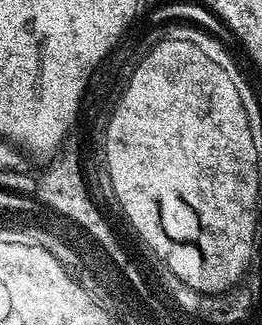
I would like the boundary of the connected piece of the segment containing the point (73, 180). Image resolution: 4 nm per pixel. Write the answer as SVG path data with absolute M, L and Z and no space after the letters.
M74 135L65 136L63 142L60 143L59 149L51 156L49 163L48 169L43 173L42 177L39 176L37 182L37 200L49 204L54 212L62 211L62 213L66 213L68 217L72 217L72 219L76 219L78 223L82 223L84 227L88 227L88 231L92 231L92 235L96 235L96 239L98 239L98 241L104 245L104 249L114 257L114 261L120 263L120 267L126 267L126 273L130 273L126 281L130 281L130 283L134 285L134 283L136 283L136 281L132 279L132 277L134 277L134 271L132 271L132 267L128 265L128 261L124 259L124 255L122 255L122 251L118 249L118 245L114 243L114 239L112 239L108 228L108 219L105 215L103 216L98 209L100 207L93 199L91 192L90 195L88 193L82 173L82 165L80 163L78 141L74 138Z

